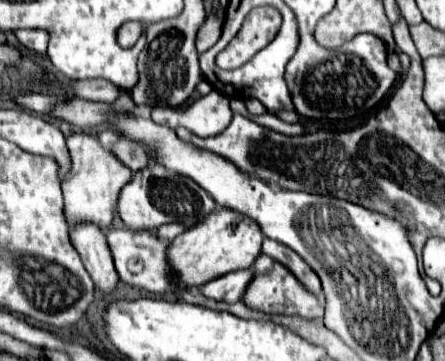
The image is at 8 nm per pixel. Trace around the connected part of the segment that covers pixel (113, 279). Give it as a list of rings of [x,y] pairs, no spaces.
[[[75,223],[69,227],[69,237],[81,255],[87,273],[95,281],[95,287],[103,289],[105,293],[113,291],[119,275],[115,271],[105,233],[93,223]]]

